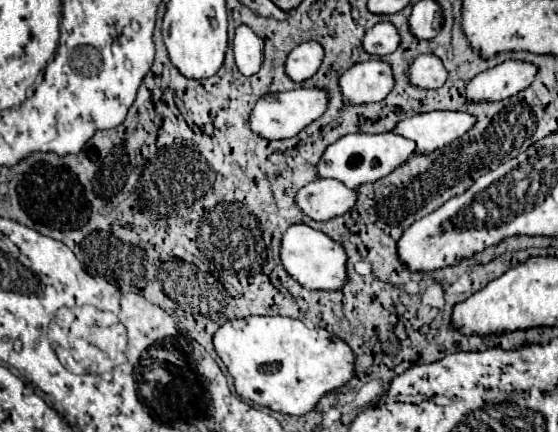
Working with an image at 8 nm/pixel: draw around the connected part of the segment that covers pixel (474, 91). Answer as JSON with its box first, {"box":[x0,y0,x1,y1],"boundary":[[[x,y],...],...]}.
{"box":[466,61,536,103],"boundary":[[[506,61],[490,71],[476,75],[466,87],[468,103],[482,101],[504,101],[510,95],[526,89],[536,75],[536,67],[532,63]]]}

